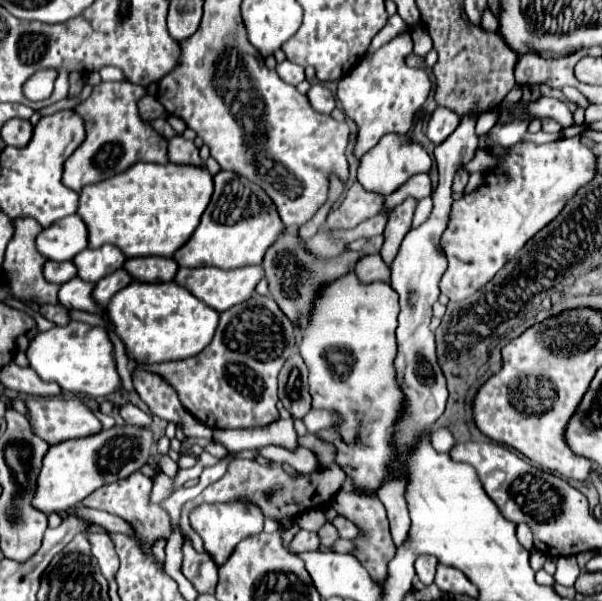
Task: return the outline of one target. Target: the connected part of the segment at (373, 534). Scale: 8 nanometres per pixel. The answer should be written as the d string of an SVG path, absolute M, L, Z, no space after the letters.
M338 491L334 495L334 503L332 507L338 511L338 515L348 517L350 521L354 521L360 529L362 529L362 537L354 539L356 543L356 551L354 555L360 559L360 563L366 567L366 571L370 573L370 577L374 577L374 581L382 581L386 577L386 567L388 561L394 557L394 543L390 537L390 529L388 529L388 517L386 517L386 509L384 505L378 501L378 497L360 497L354 493L344 493Z

